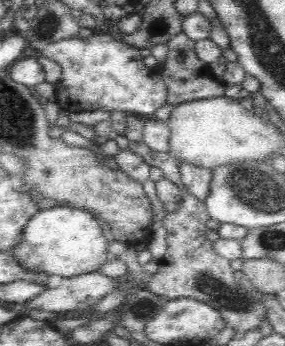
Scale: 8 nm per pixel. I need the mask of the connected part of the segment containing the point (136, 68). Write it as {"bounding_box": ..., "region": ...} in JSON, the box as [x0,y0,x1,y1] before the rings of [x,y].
{"bounding_box":[41,34,166,115],"region":[[[109,34],[62,39],[46,45],[41,52],[61,66],[63,77],[56,85],[54,99],[61,110],[67,113],[100,109],[109,113],[124,111],[129,114],[151,115],[166,104],[165,82],[144,64],[140,49],[115,40]]]}

